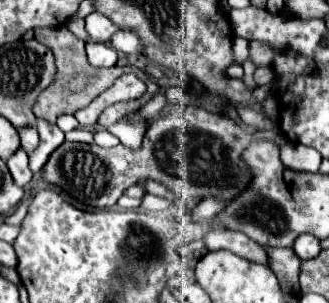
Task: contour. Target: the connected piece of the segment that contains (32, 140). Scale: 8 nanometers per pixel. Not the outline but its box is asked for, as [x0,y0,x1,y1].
[19,127,39,153]

